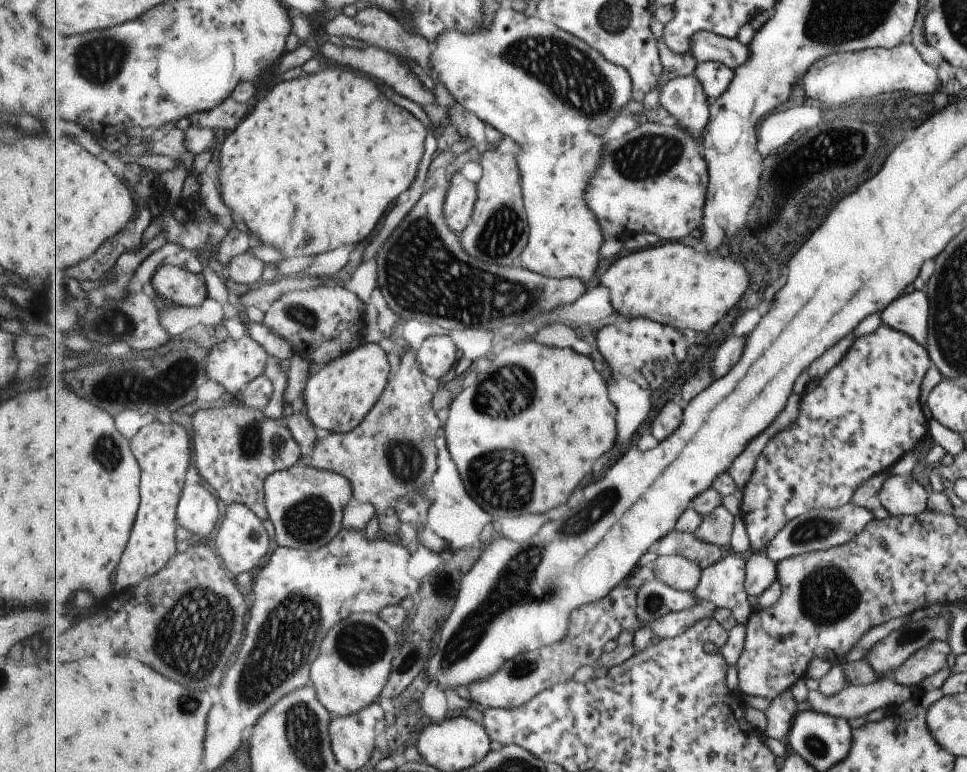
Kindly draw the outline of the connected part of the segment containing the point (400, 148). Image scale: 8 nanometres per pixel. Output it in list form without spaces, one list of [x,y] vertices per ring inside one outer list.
[[[327,68],[321,74],[309,74],[291,82],[281,82],[277,84],[265,98],[259,100],[259,104],[255,106],[255,110],[251,110],[247,116],[237,125],[235,132],[227,134],[225,140],[221,143],[220,148],[220,169],[215,176],[218,176],[216,183],[217,191],[220,198],[228,209],[234,213],[240,214],[242,220],[250,231],[251,246],[265,245],[276,248],[283,259],[299,258],[299,256],[311,256],[328,253],[342,246],[349,244],[360,245],[359,242],[367,240],[371,236],[371,232],[377,228],[377,224],[381,222],[381,218],[389,212],[391,204],[395,204],[395,200],[407,192],[417,176],[419,164],[425,156],[425,138],[427,138],[427,128],[423,126],[423,122],[418,120],[407,110],[399,108],[395,102],[391,102],[389,98],[385,98],[379,90],[379,86],[359,74],[353,74],[351,70],[343,70],[343,68]]]

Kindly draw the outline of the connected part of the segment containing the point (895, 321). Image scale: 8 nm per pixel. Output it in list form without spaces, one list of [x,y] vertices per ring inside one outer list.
[[[924,289],[901,294],[879,313],[880,324],[910,336],[924,346],[927,304]]]

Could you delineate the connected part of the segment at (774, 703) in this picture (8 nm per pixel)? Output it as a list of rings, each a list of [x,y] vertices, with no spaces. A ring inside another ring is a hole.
[[[790,690],[770,701],[770,707],[765,711],[767,727],[765,734],[769,737],[783,740],[792,727],[797,715],[797,702]]]

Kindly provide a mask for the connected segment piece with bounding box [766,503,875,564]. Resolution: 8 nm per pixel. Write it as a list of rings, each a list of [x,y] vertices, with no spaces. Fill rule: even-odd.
[[[852,503],[834,509],[811,509],[808,513],[803,513],[789,521],[784,529],[768,544],[766,553],[773,562],[779,564],[785,559],[809,554],[813,551],[824,551],[831,547],[844,545],[860,533],[864,526],[873,520],[874,514],[865,507],[859,507]]]

